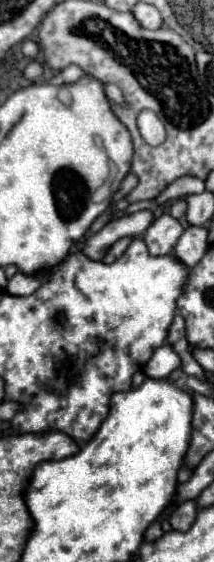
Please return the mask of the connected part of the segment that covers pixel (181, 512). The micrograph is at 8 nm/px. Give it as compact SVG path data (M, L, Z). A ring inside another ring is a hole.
M185 500L185 502L181 502L181 504L177 504L177 506L173 508L169 520L171 520L173 530L185 532L185 530L191 528L195 516L197 516L197 504L195 504L193 500Z

